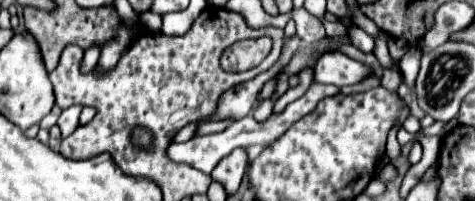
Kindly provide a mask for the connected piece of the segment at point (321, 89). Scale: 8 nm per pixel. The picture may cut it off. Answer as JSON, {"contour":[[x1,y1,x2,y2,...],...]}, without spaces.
{"contour":[[312,83,300,99,296,99,294,103,290,103,290,105,284,109,284,113,270,115,270,119,264,121,264,123,258,123,254,117,248,115,248,117,242,117,242,119,234,121,234,123,232,123,228,129,224,129,222,133,200,135,200,137,194,137,194,139,186,141,186,143,172,143,170,149,168,149,168,157,170,157,172,161,176,161,176,163,186,163,186,165,190,165,190,167,194,167,194,169,198,169,198,171,202,171,202,173,212,173,212,169,218,165,218,161,220,161,222,157,226,157,230,151,234,151,234,149,238,149,238,147,248,149,248,147,252,147,252,145,264,145,264,147,270,145,270,141,276,141,278,137,282,137,282,133,286,133,286,129,290,129,292,123,296,123,298,119,302,119,304,115,308,115,308,113,318,105,320,99,332,97,332,95,338,95,338,93,340,93,340,89,334,87,334,85]]}

